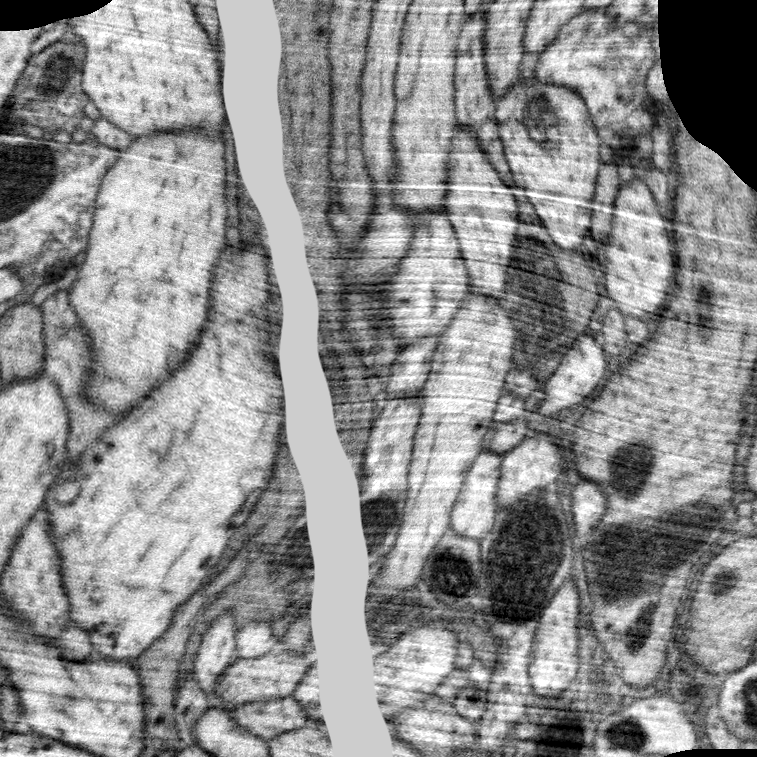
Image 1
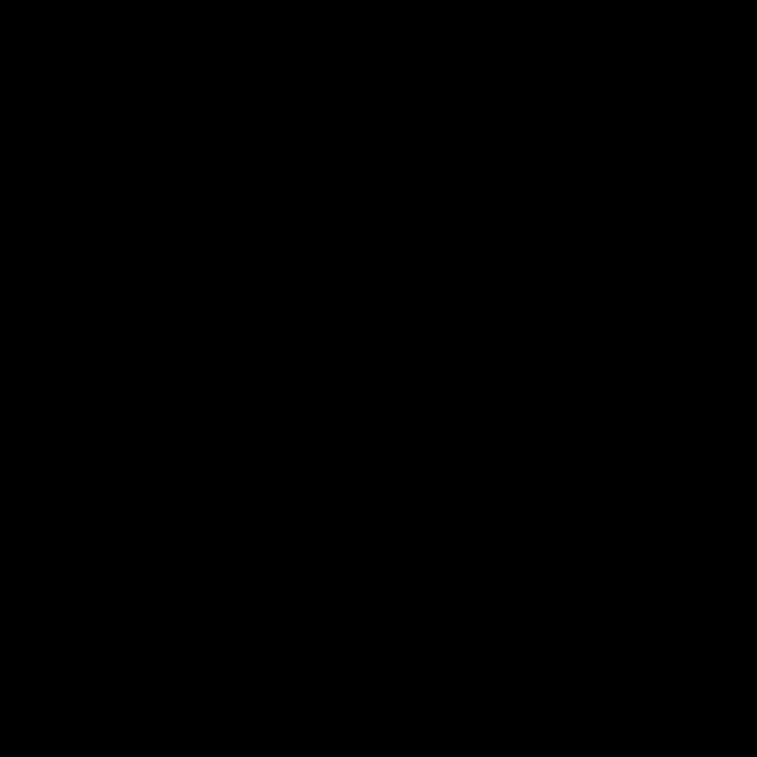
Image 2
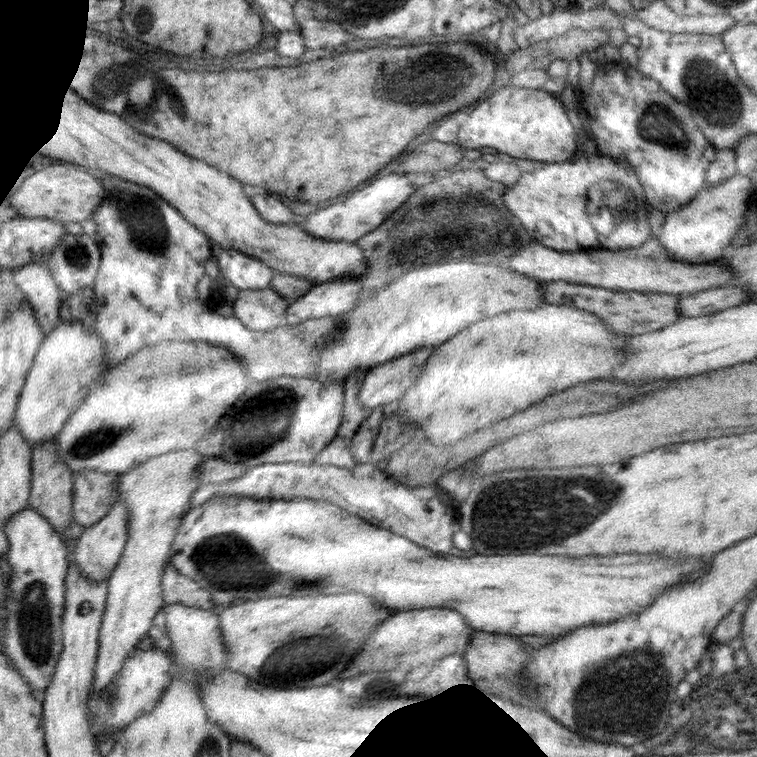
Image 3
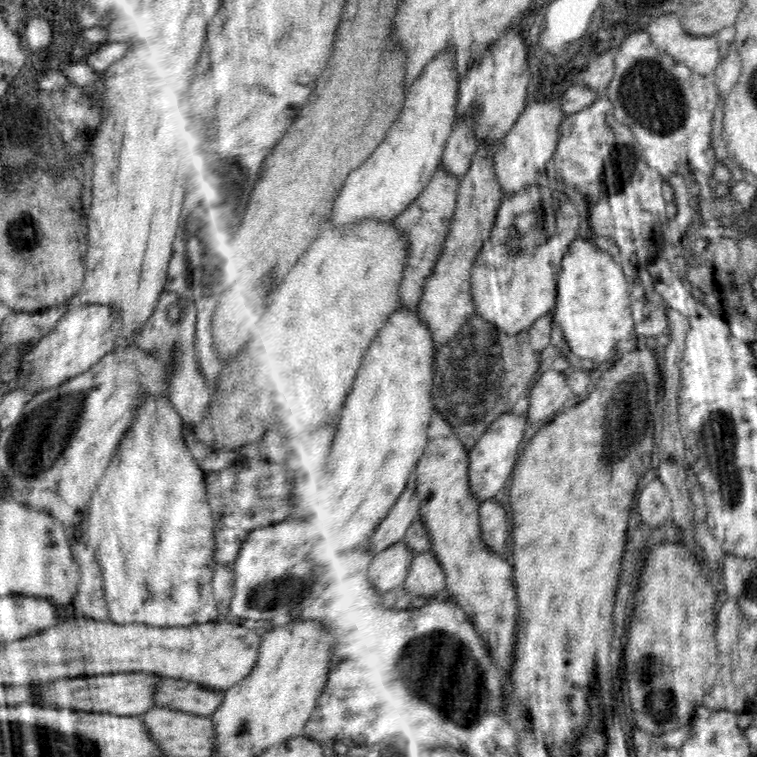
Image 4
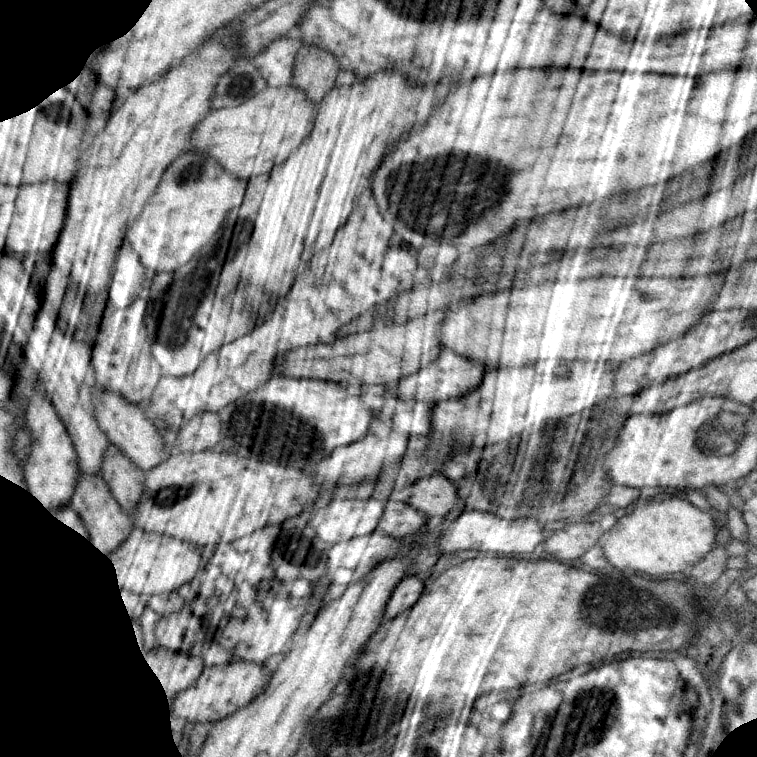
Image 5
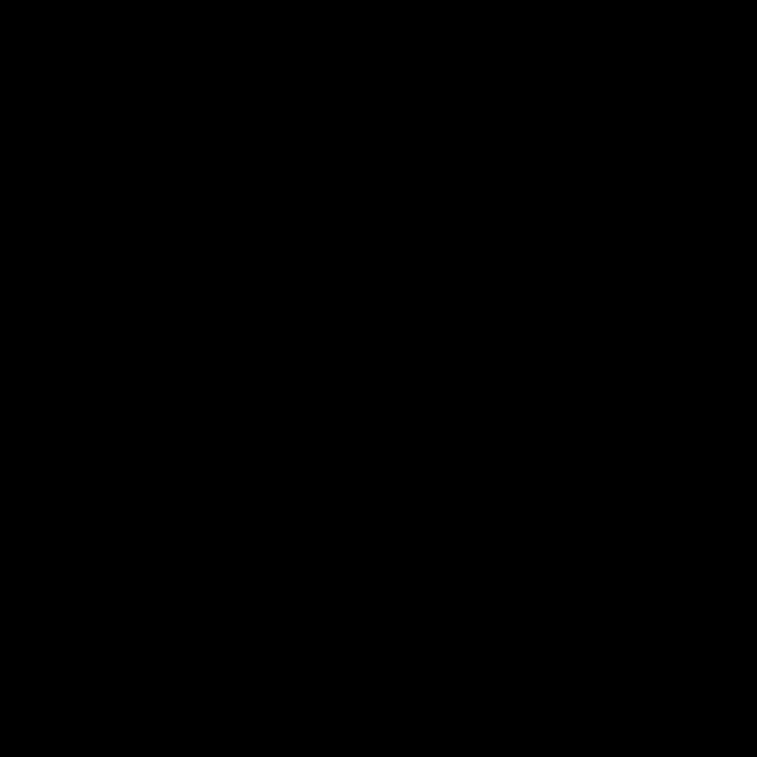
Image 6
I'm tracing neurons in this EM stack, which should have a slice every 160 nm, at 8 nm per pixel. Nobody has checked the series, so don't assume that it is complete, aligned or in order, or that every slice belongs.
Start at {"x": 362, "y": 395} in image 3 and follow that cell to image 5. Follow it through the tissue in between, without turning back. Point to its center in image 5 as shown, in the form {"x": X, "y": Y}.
{"x": 447, "y": 378}

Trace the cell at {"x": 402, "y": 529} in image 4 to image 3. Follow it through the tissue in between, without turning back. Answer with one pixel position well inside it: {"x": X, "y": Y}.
{"x": 333, "y": 298}

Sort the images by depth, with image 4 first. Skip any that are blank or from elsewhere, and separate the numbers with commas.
4, 3, 5, 1

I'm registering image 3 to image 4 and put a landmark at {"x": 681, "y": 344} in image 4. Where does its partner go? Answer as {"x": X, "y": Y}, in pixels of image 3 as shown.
{"x": 475, "y": 39}

